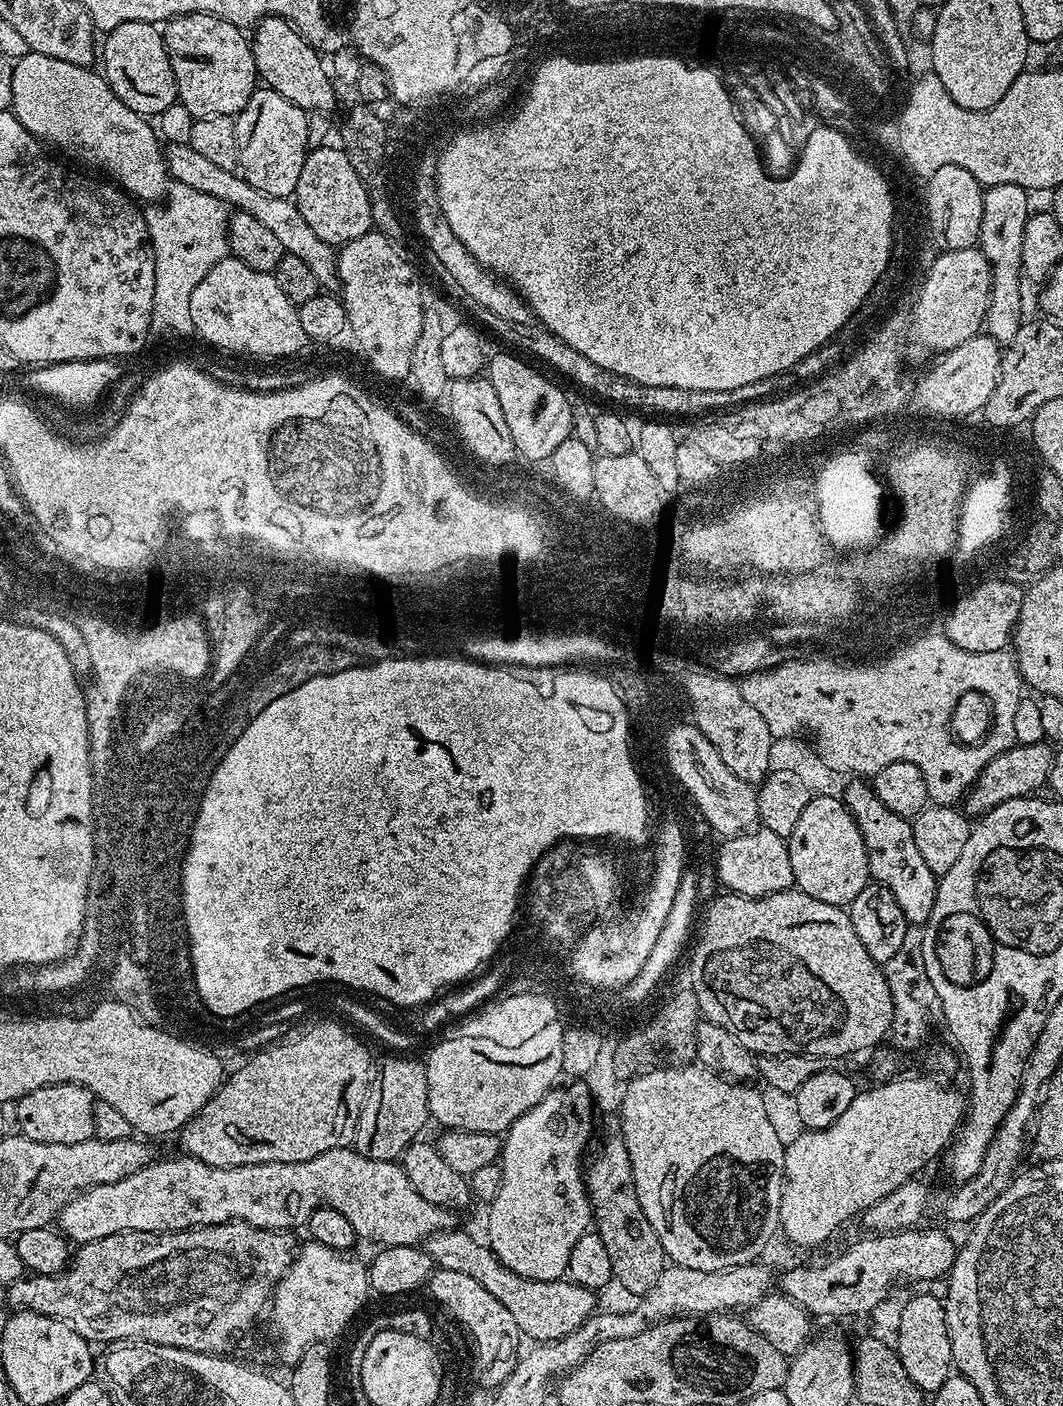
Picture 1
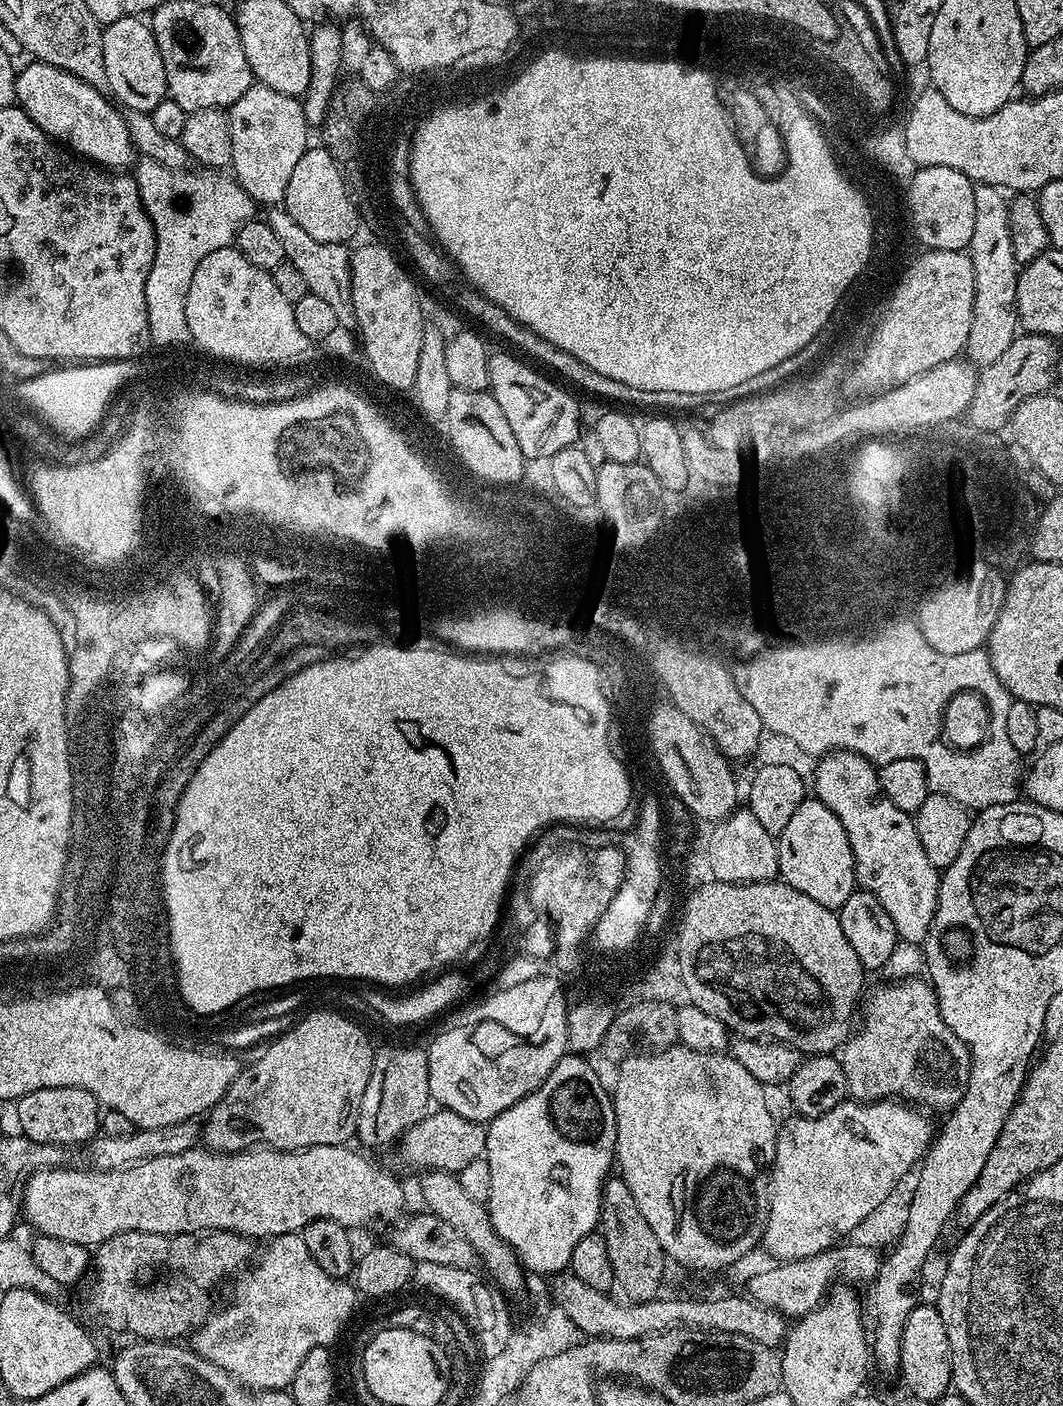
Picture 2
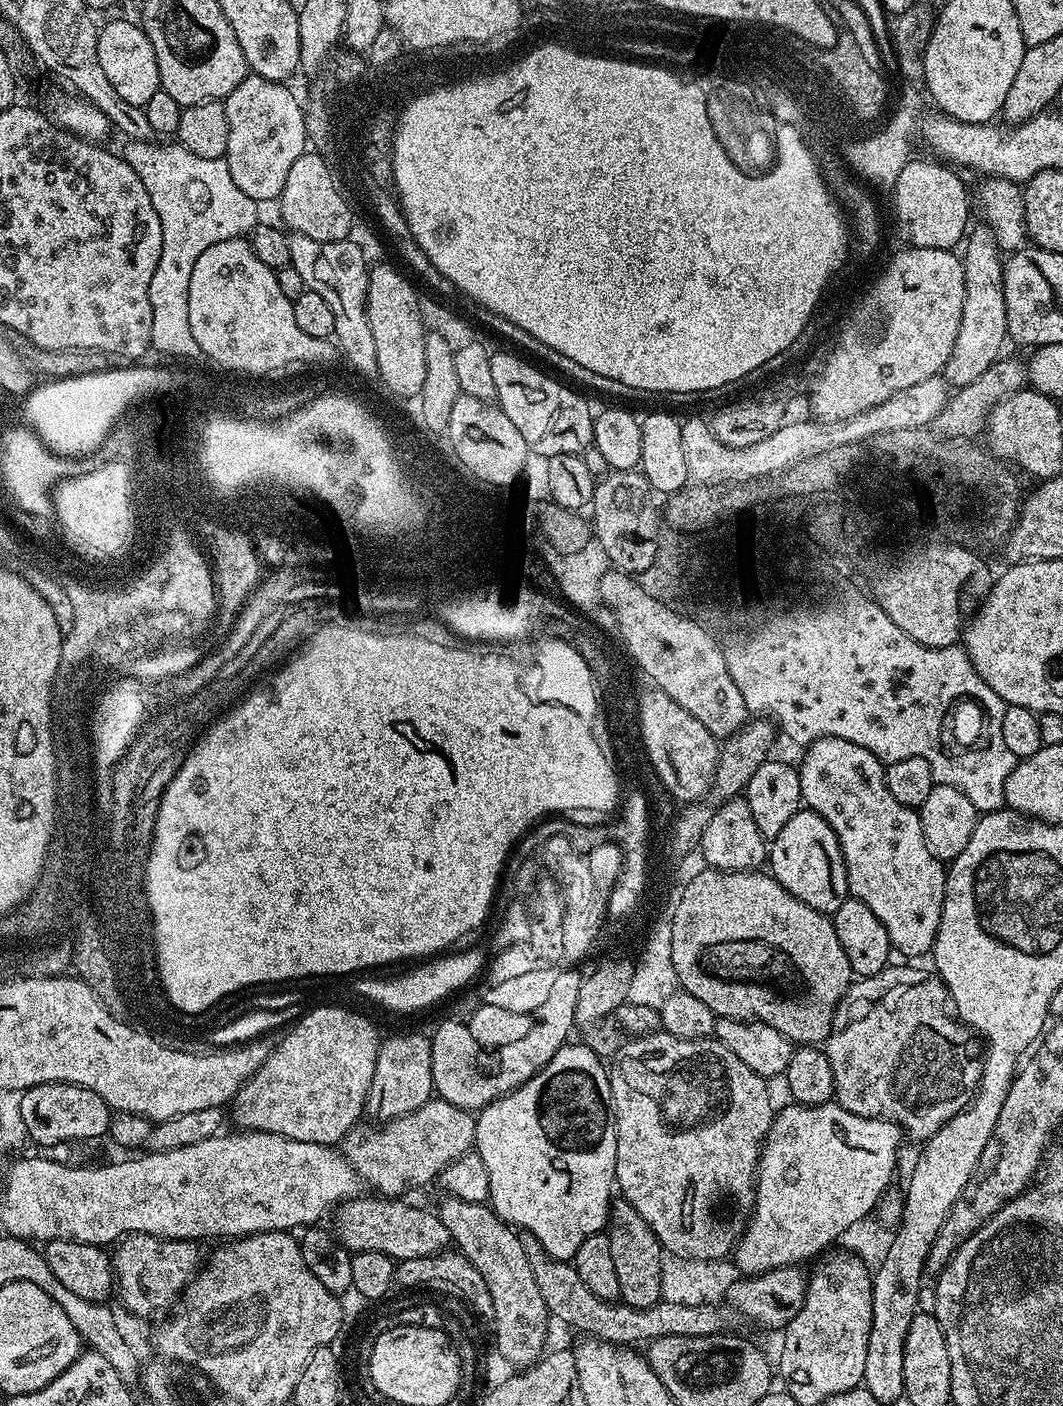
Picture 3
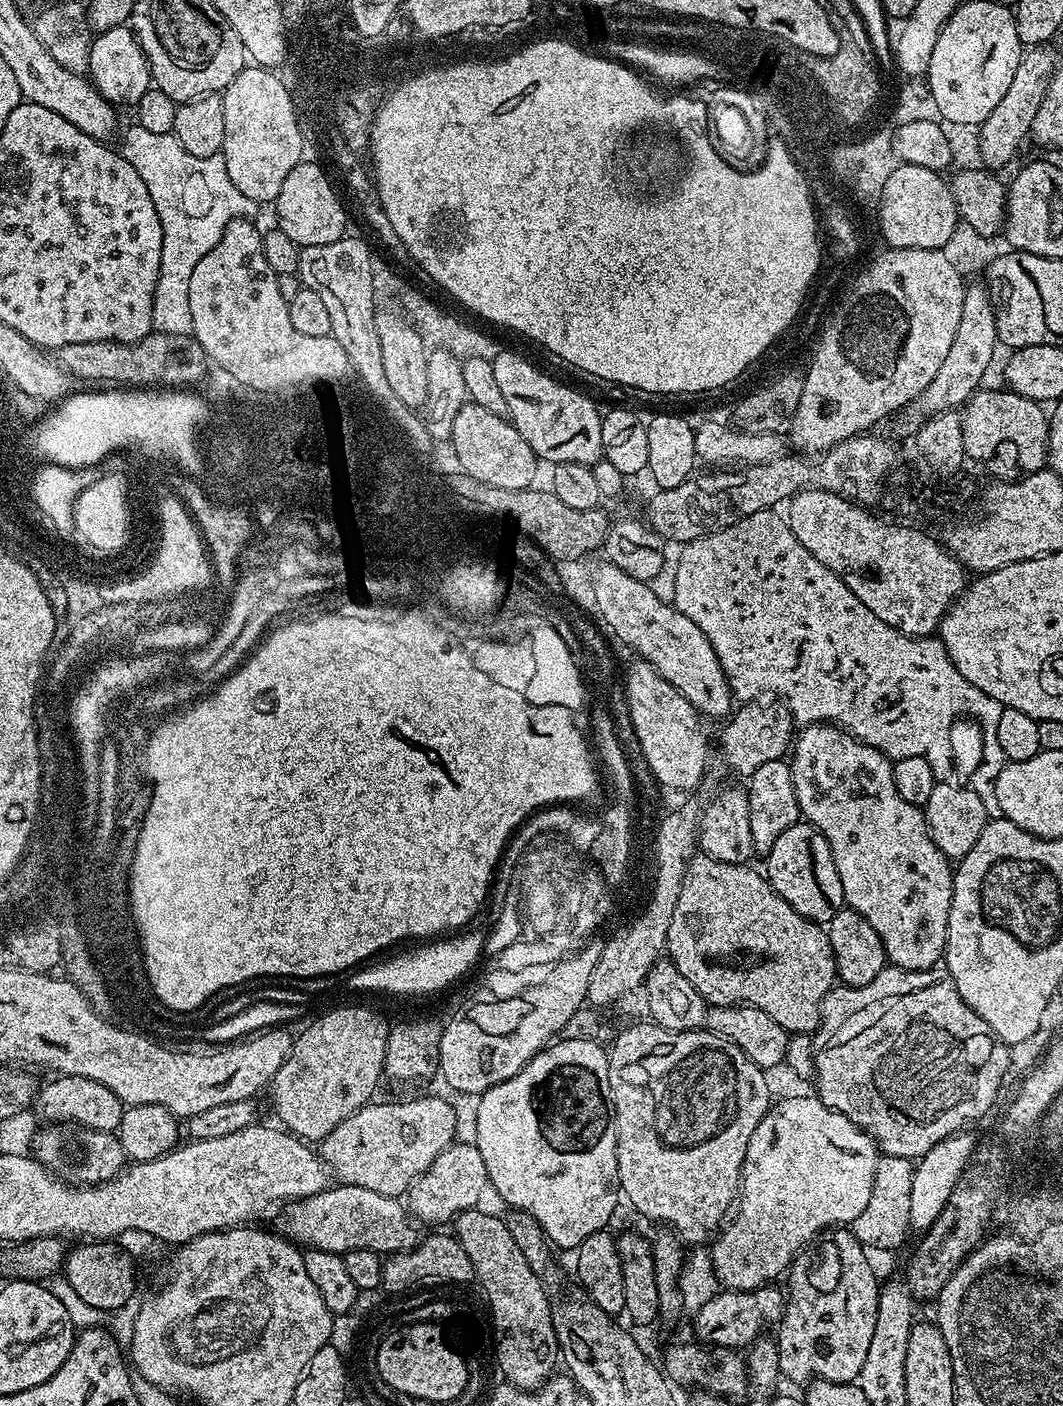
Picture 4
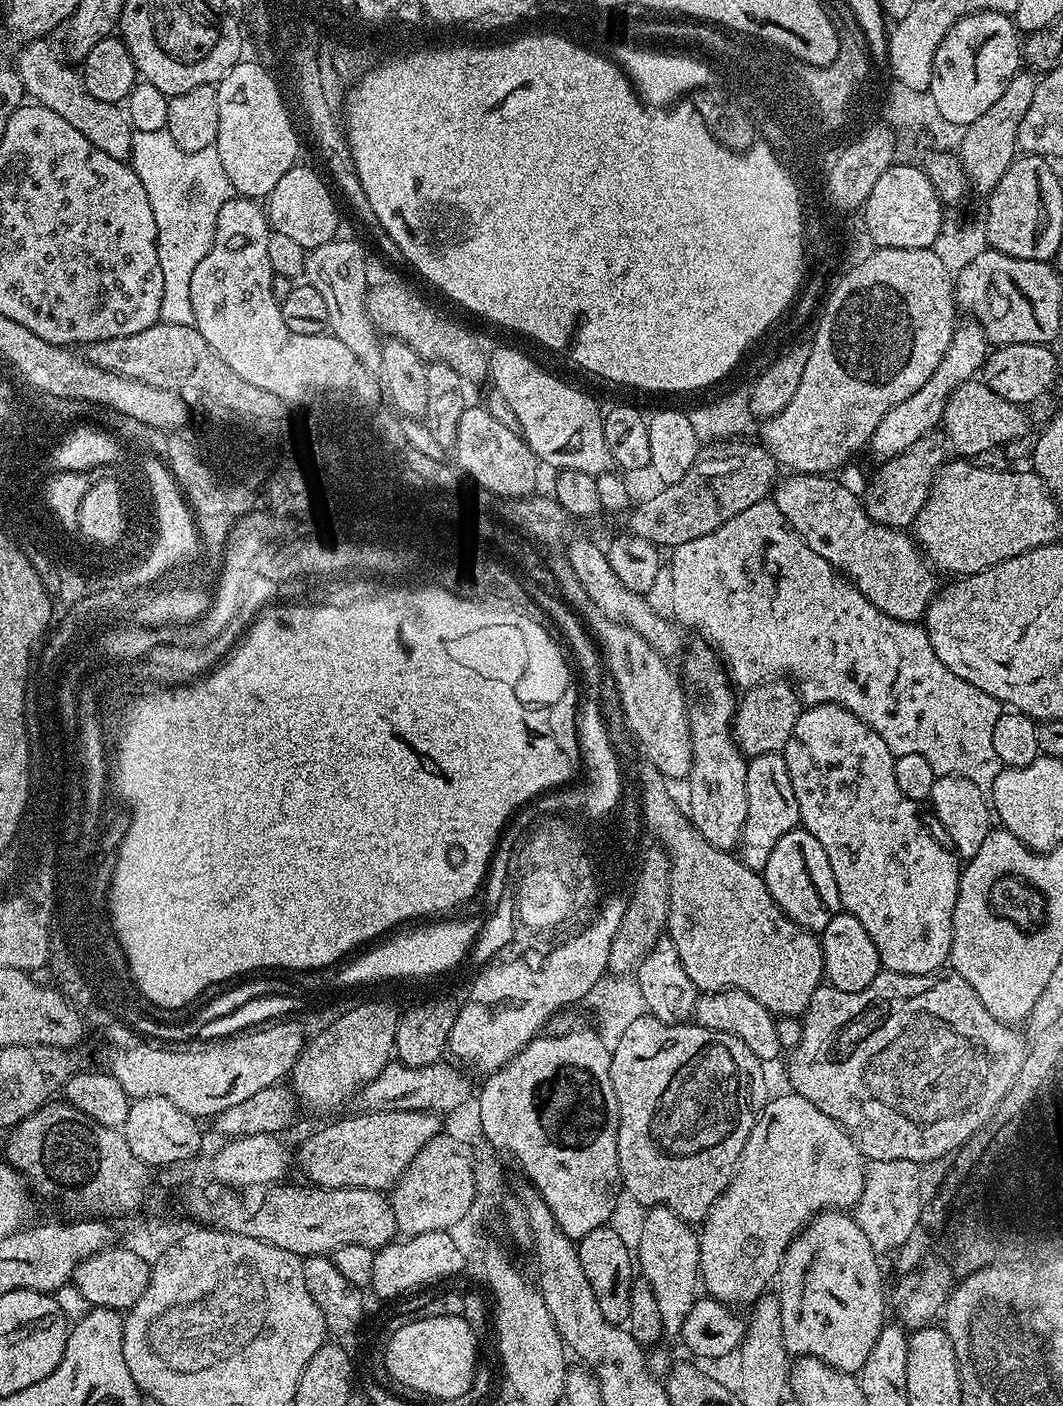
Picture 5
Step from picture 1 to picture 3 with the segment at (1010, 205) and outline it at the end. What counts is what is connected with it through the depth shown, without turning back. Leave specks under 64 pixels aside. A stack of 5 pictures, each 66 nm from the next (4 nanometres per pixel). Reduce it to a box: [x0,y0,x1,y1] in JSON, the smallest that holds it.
[942,227,1009,386]

